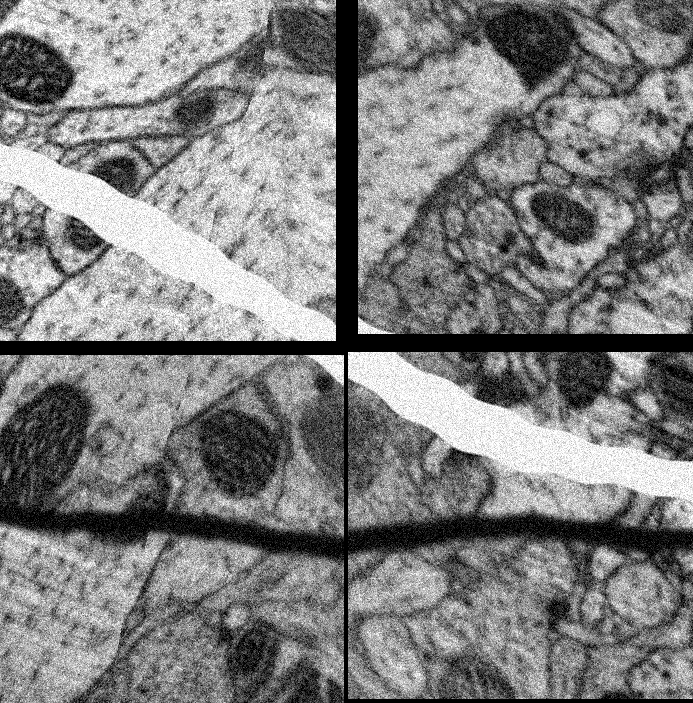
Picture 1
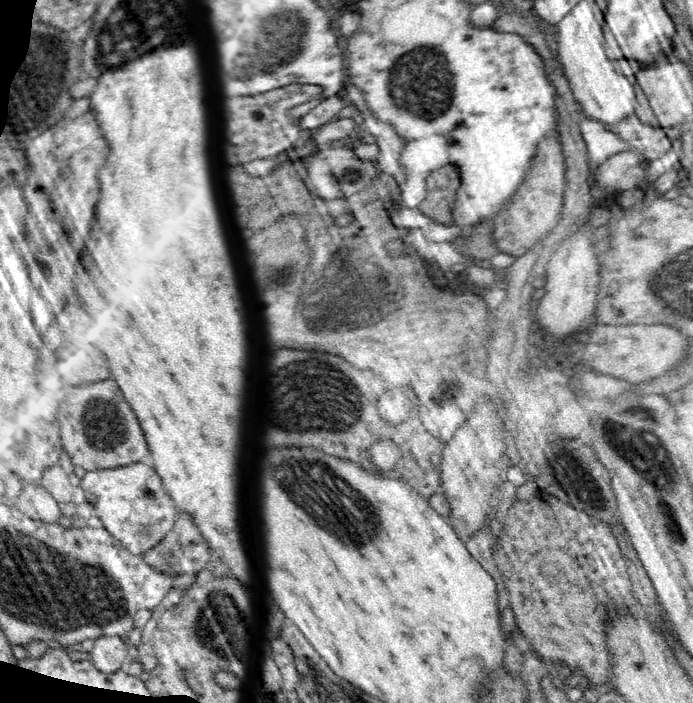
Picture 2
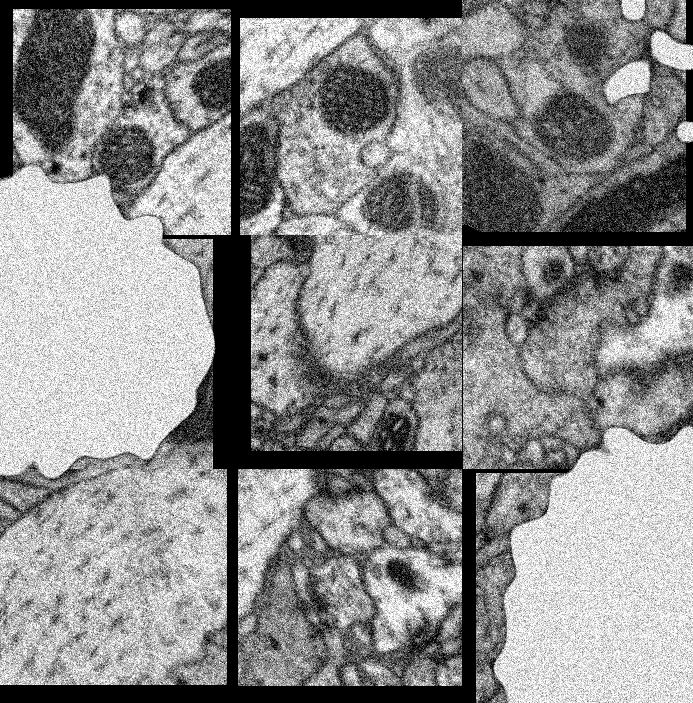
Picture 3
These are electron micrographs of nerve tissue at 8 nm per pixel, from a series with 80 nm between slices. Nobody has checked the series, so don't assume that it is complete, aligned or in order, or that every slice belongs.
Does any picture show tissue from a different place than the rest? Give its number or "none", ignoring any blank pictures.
none

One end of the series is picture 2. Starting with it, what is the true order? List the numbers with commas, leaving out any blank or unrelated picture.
2, 1, 3

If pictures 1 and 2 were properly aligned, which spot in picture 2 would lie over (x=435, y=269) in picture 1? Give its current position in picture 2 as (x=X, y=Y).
(x=266, y=190)

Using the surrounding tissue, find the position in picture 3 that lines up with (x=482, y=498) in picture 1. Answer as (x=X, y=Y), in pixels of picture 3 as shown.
(x=586, y=357)

